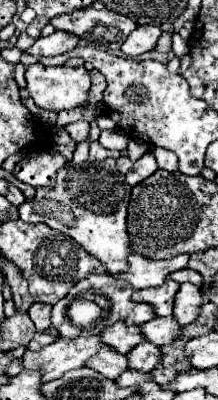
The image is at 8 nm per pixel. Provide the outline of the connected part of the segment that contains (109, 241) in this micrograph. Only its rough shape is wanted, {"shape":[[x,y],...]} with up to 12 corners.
{"shape":[[116,160],[62,166],[22,204],[110,274],[128,270],[130,186]]}

